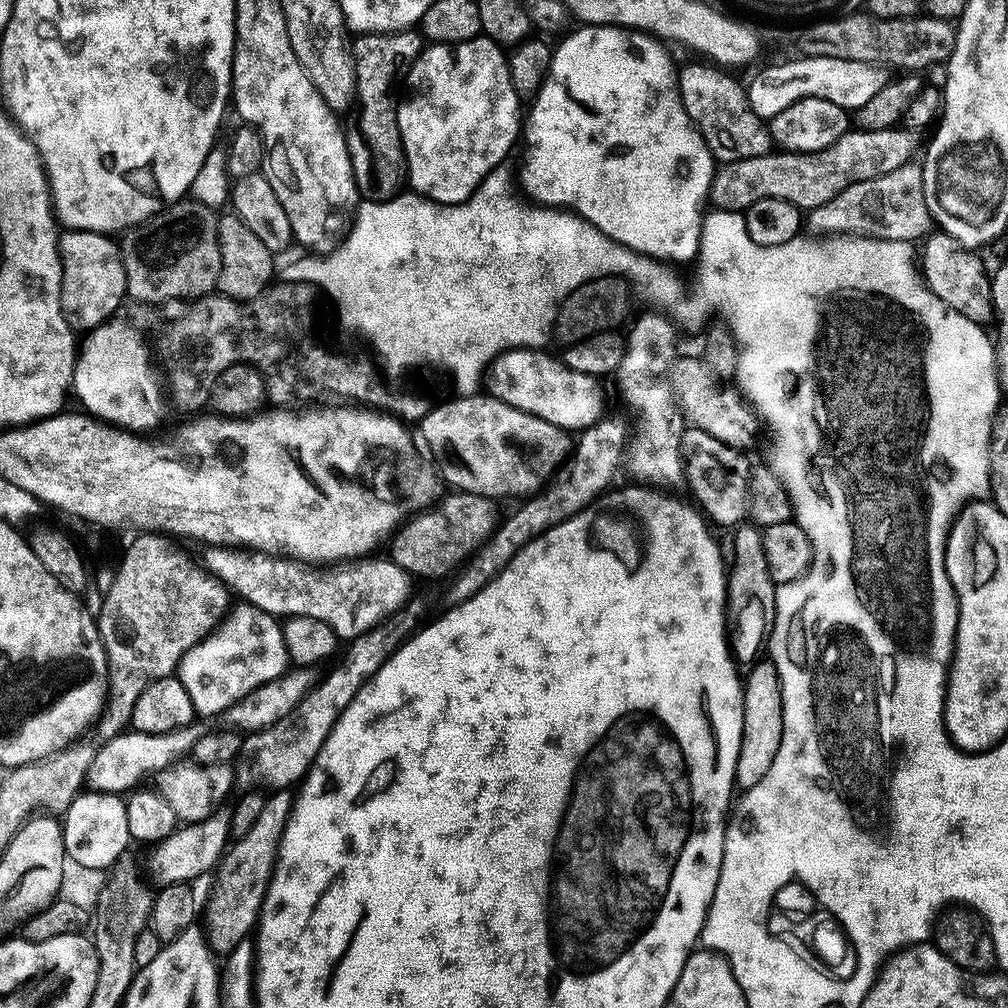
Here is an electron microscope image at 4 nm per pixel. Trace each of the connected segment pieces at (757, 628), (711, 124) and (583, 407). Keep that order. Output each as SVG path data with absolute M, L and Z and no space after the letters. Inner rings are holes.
M744 522L735 529L736 537L732 540L732 556L736 559L736 565L726 580L728 588L728 604L736 612L744 612L736 620L736 628L740 633L732 640L732 652L744 663L751 665L761 655L762 645L766 640L766 620L756 611L760 604L771 605L774 600L774 583L768 578L770 565L768 557L764 554L764 537L759 527ZM752 611L752 612L748 612ZM756 656L756 657L755 657Z
M711 63L688 64L681 67L678 72L680 85L680 101L684 103L686 114L690 117L697 132L704 140L704 144L712 151L713 157L720 162L758 158L773 151L772 135L768 132L768 125L761 120L748 101L748 94L743 83L739 84L732 76L727 76L727 71L713 66Z
M513 350L503 353L491 367L491 372L491 395L559 428L583 430L599 424L605 415L601 381L590 374L570 370L563 359L556 357L555 360L547 356L544 350Z

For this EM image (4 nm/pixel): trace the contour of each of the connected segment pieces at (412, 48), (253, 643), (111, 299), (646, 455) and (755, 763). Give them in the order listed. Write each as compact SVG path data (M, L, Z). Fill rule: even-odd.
M416 30L398 32L369 32L357 35L351 41L352 55L356 61L355 103L360 103L360 136L368 147L372 160L357 159L354 171L358 181L358 192L365 201L379 202L393 200L401 195L408 179L408 163L404 157L404 143L398 130L398 95L396 87L401 87L412 63L420 57L422 37Z
M236 602L226 615L203 639L187 648L178 661L180 684L200 716L216 716L227 713L233 704L250 694L262 683L261 677L252 676L260 660L260 628L256 625L258 613L247 602Z
M64 230L58 236L60 260L60 300L64 311L77 329L91 330L117 315L120 303L126 300L128 283L124 260L117 241L102 232Z
M651 314L638 319L626 334L622 366L616 373L620 392L632 406L636 421L630 424L630 435L626 440L626 468L633 481L644 486L676 484L685 479L685 462L682 459L681 444L686 421L667 383L657 380L665 373L675 359L676 346L672 336L674 330L667 317Z
M764 658L753 663L747 669L747 672L748 677L745 675L742 680L744 713L741 716L741 738L739 756L736 759L735 778L735 783L739 787L741 784L741 789L744 790L757 784L766 774L766 770L770 768L770 762L780 745L780 734L782 732L780 679L771 659Z

